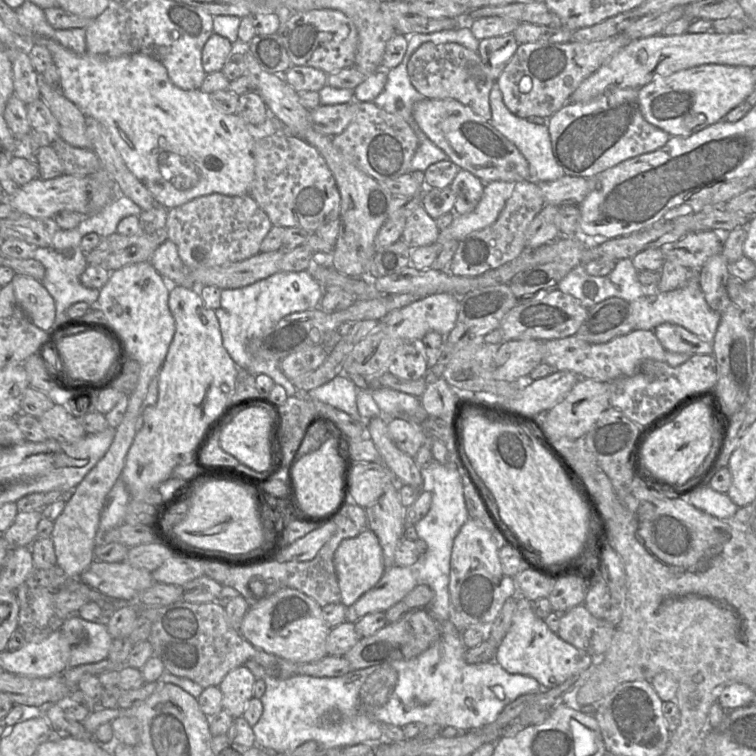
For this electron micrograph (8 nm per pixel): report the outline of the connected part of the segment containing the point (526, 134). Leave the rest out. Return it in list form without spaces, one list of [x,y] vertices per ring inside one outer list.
[[[495,82],[490,95],[491,124],[511,141],[523,154],[529,164],[530,179],[536,182],[555,181],[565,175],[562,167],[557,163],[546,124],[536,124],[513,114],[504,104],[499,85]]]

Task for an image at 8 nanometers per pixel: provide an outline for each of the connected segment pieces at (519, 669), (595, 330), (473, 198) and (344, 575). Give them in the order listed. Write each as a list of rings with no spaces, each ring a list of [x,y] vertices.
[[[518,597],[511,627],[498,645],[494,662],[511,674],[526,675],[536,679],[542,689],[551,689],[589,668],[593,658],[552,632],[545,621],[535,615],[533,602]]]
[[[611,297],[588,309],[588,314],[573,336],[592,344],[601,344],[634,330],[631,305],[622,298]]]
[[[460,169],[449,186],[454,195],[454,213],[463,215],[474,210],[479,203],[485,183],[465,169]]]
[[[365,529],[354,538],[344,539],[335,551],[334,565],[340,588],[340,602],[349,607],[374,587],[384,574],[382,548],[375,533]]]

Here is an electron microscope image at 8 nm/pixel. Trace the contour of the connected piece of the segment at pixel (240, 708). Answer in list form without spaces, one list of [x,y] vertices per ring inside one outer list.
[[[245,666],[231,670],[218,686],[222,693],[222,708],[234,719],[243,715],[248,702],[253,698],[256,679]]]

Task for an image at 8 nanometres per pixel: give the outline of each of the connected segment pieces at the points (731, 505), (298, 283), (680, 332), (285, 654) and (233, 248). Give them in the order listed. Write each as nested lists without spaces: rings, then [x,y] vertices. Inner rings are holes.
[[[708,484],[693,492],[687,501],[695,508],[721,520],[733,518],[739,508],[726,493],[719,493]]]
[[[307,270],[278,272],[242,288],[222,289],[221,303],[215,314],[220,324],[223,345],[239,370],[252,375],[266,374],[275,384],[284,387],[288,397],[296,395],[297,389],[282,372],[280,361],[255,357],[249,351],[249,341],[268,332],[279,320],[291,313],[317,308],[323,294],[324,288]]]
[[[663,323],[653,331],[666,351],[694,355],[713,354],[713,343],[702,341],[698,336],[680,325]]]
[[[283,588],[267,600],[252,606],[247,611],[239,633],[254,647],[297,663],[310,663],[327,656],[326,640],[331,628],[326,624],[322,607],[309,596],[292,588]]]
[[[210,194],[168,210],[168,240],[178,249],[182,262],[190,269],[229,265],[260,253],[260,245],[273,227],[266,213],[249,195]]]

